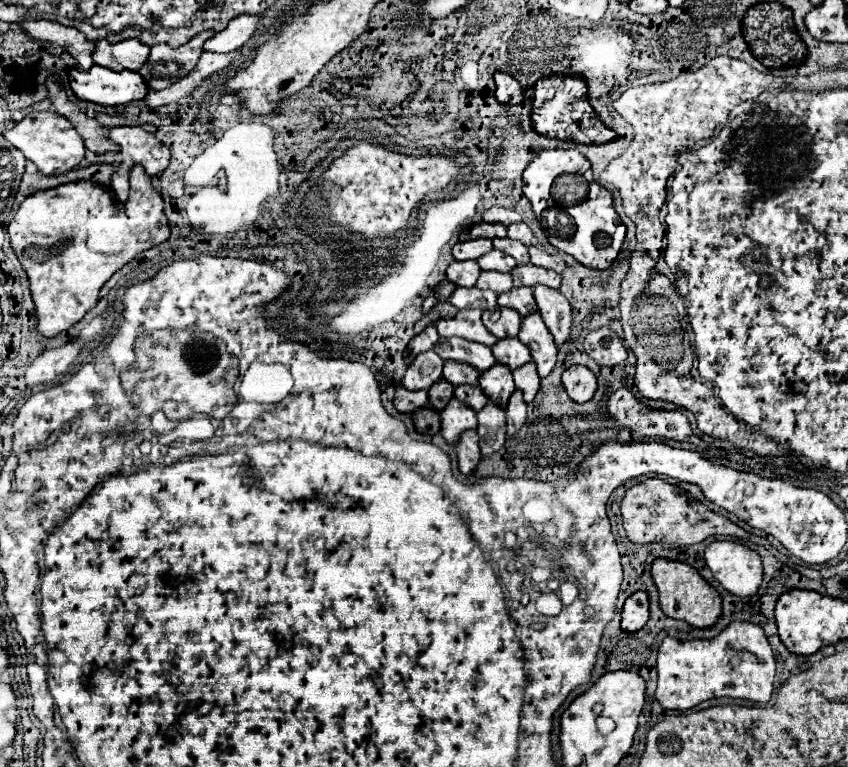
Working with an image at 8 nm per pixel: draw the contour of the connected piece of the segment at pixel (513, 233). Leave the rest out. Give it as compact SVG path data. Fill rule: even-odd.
M512 223L512 225L508 225L508 237L510 239L518 239L518 241L522 241L528 247L536 245L536 237L534 237L532 229L526 223Z

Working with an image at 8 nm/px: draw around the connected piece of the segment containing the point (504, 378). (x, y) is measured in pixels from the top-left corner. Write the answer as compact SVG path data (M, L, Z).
M492 365L488 371L480 375L480 387L490 401L506 409L508 397L514 393L514 379L508 365Z

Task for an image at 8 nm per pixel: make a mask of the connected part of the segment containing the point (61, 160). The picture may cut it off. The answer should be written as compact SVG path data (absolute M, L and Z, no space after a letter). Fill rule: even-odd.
M52 111L28 115L20 123L16 123L14 129L6 131L4 137L12 143L12 147L20 149L24 153L24 157L28 161L32 161L38 167L38 171L44 175L60 175L60 173L66 173L70 169L78 167L86 153L82 137L76 133L72 123Z

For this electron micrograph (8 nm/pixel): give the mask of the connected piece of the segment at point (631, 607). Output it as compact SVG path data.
M636 591L634 595L630 595L624 603L624 611L622 611L622 629L628 633L640 631L650 613L648 613L648 593L646 591Z

